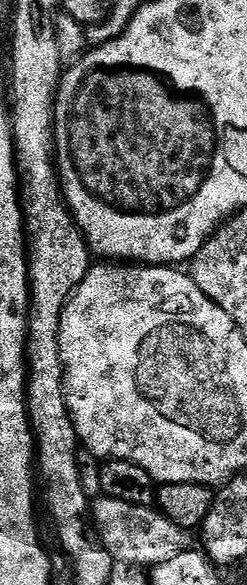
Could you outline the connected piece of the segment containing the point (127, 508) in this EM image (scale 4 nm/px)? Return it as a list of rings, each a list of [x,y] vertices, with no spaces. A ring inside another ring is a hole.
[[[106,497],[96,498],[93,503],[93,522],[99,540],[116,563],[135,563],[150,569],[177,557],[182,551],[192,550],[192,532],[188,528],[169,521],[162,511],[154,506],[138,507],[129,501],[117,501]]]

